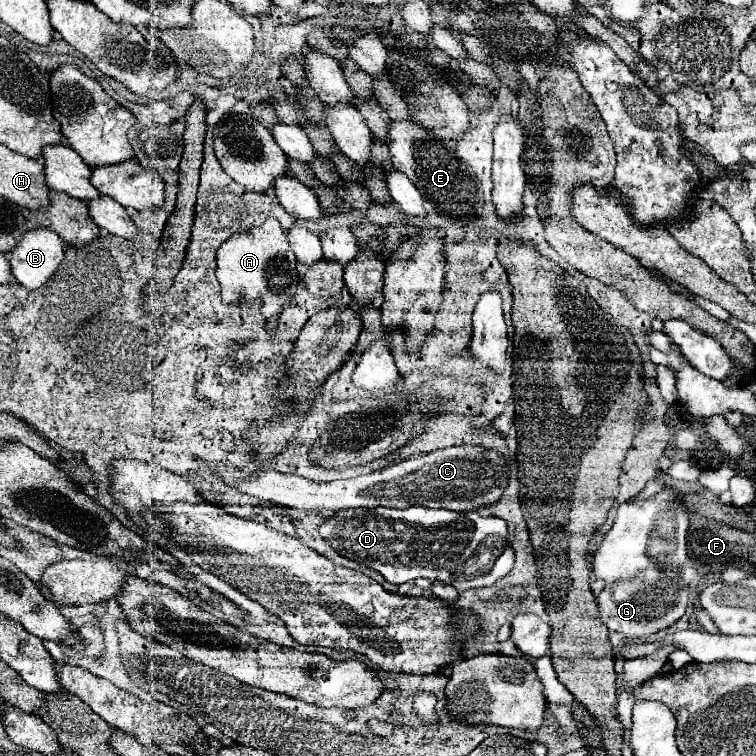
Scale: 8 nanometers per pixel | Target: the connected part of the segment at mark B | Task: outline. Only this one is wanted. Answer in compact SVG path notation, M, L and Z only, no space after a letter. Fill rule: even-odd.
M48 228L28 230L14 252L10 252L8 262L12 276L28 290L36 290L48 282L48 278L58 270L64 258L64 242L60 236Z

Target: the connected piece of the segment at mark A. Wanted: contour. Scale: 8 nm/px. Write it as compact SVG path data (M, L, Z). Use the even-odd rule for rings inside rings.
M266 218L262 226L240 228L216 252L216 278L222 286L222 300L226 304L236 304L240 294L244 298L262 298L262 314L276 324L278 314L286 308L296 292L298 272L296 256L288 244L286 232L276 218Z

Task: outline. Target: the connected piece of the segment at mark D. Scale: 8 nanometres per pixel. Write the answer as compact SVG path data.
M348 508L336 512L318 526L318 534L328 540L340 556L380 572L390 584L430 578L442 580L458 592L492 586L512 570L514 548L506 538L506 530L508 526L500 518L428 508Z

